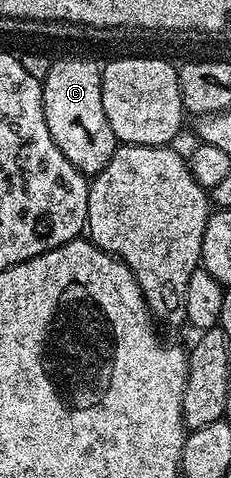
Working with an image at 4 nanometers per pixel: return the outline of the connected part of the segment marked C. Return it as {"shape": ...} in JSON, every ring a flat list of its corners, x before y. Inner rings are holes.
{"shape":[[71,56,68,60,56,59,49,74,43,81,43,109,49,134,57,142,57,150,73,162,73,166,90,178,96,176,113,158,117,141,105,118,105,106,101,106,101,71,100,61,82,60]]}

